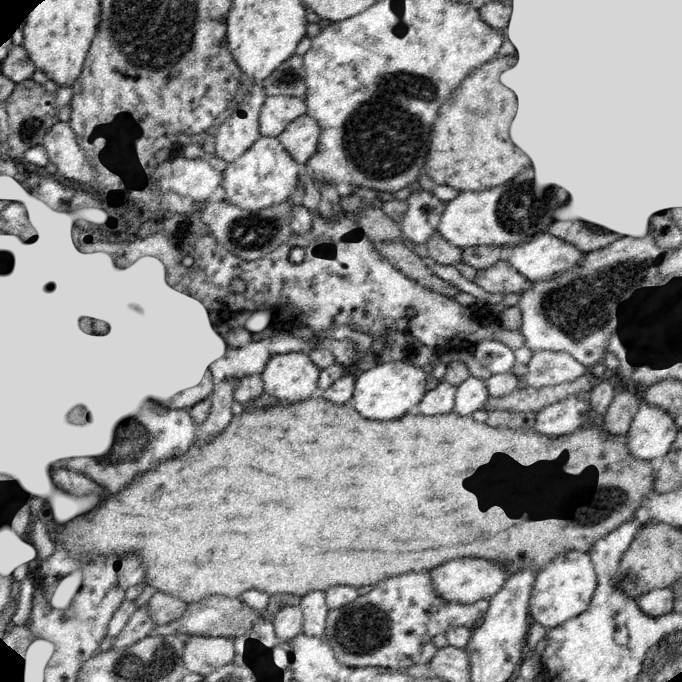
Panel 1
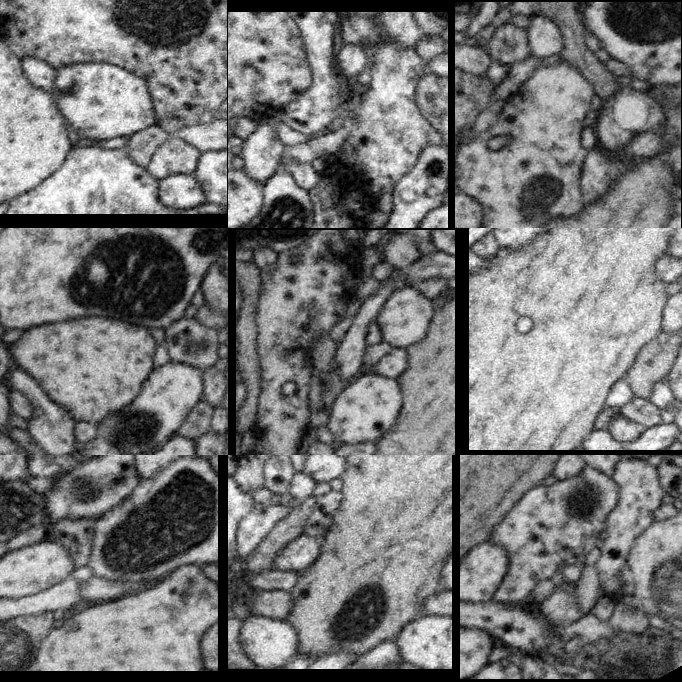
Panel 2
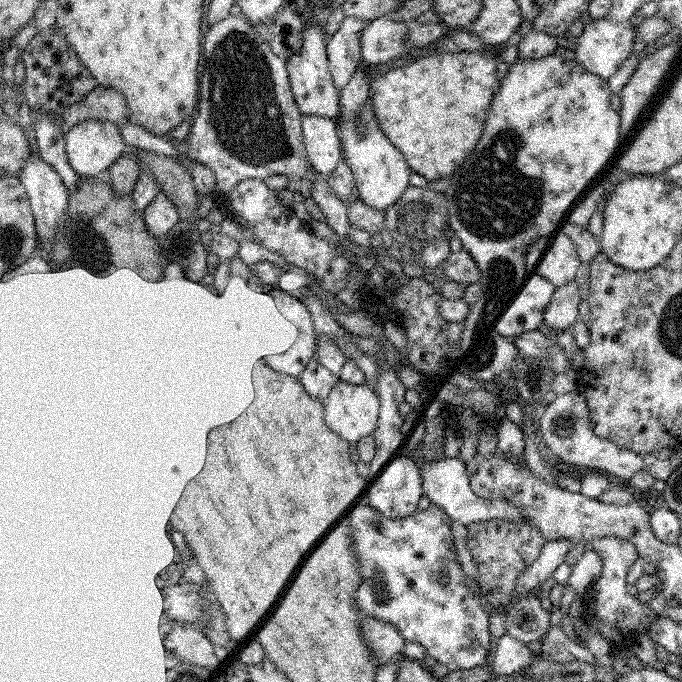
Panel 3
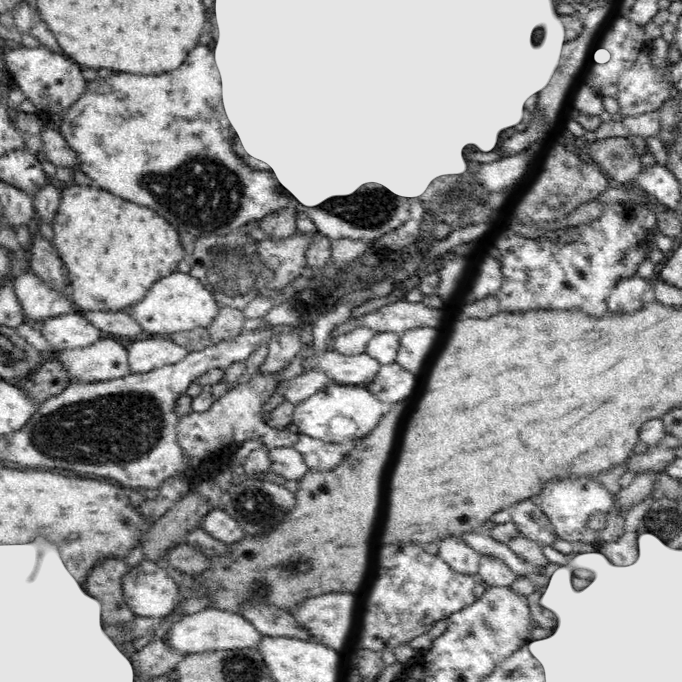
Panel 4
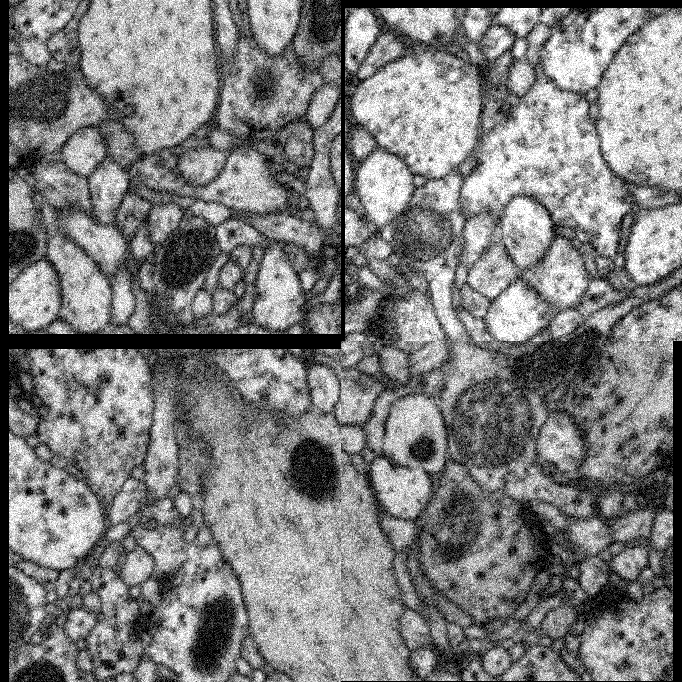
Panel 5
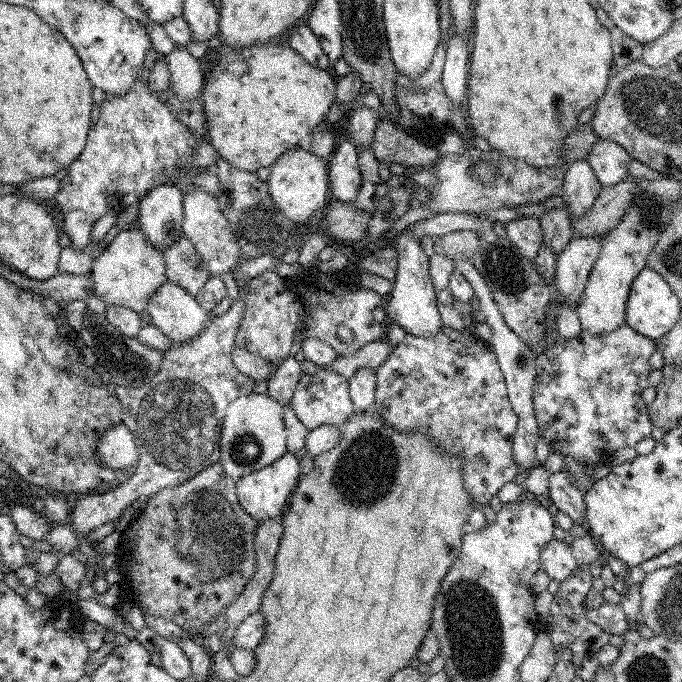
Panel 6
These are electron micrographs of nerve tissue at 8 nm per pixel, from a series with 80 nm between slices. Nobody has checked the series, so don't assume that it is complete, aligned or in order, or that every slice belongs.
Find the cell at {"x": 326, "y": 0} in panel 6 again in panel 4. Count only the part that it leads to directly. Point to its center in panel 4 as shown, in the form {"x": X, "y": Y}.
{"x": 40, "y": 301}

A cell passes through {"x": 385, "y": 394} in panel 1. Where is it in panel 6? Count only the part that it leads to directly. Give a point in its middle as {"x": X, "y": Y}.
{"x": 412, "y": 303}

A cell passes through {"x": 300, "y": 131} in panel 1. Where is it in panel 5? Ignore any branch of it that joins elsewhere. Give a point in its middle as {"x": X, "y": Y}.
{"x": 527, "y": 231}

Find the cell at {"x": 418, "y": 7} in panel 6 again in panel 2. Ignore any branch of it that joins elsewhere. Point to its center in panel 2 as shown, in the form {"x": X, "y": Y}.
{"x": 23, "y": 572}

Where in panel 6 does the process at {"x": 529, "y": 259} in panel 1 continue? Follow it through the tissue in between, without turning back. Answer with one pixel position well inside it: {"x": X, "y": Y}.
{"x": 343, "y": 171}

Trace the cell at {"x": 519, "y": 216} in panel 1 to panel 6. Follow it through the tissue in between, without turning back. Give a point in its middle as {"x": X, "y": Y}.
{"x": 297, "y": 188}

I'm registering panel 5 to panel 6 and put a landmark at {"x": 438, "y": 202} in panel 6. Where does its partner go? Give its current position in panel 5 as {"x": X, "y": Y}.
{"x": 251, "y": 194}

